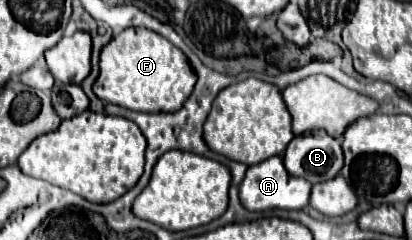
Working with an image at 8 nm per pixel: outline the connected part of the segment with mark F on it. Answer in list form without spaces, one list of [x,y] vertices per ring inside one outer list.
[[[128,28],[102,48],[94,94],[100,100],[138,112],[176,112],[192,94],[194,84],[196,74],[174,44],[152,30]]]

